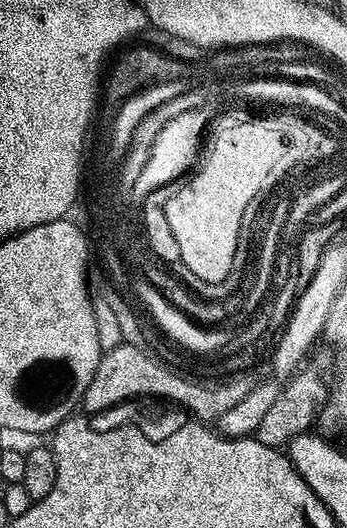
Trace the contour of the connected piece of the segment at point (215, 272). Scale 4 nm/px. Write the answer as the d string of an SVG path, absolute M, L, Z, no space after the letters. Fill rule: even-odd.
M252 114L247 115L238 126L228 116L215 119L212 130L218 134L209 135L208 147L196 171L171 200L165 201L166 221L177 236L176 245L180 246L180 254L186 256L187 263L204 280L218 280L226 275L242 208L266 178L280 173L276 165L282 156L280 138L286 138L287 134L288 138L293 138L294 135L272 130L270 123L269 119L257 120Z

